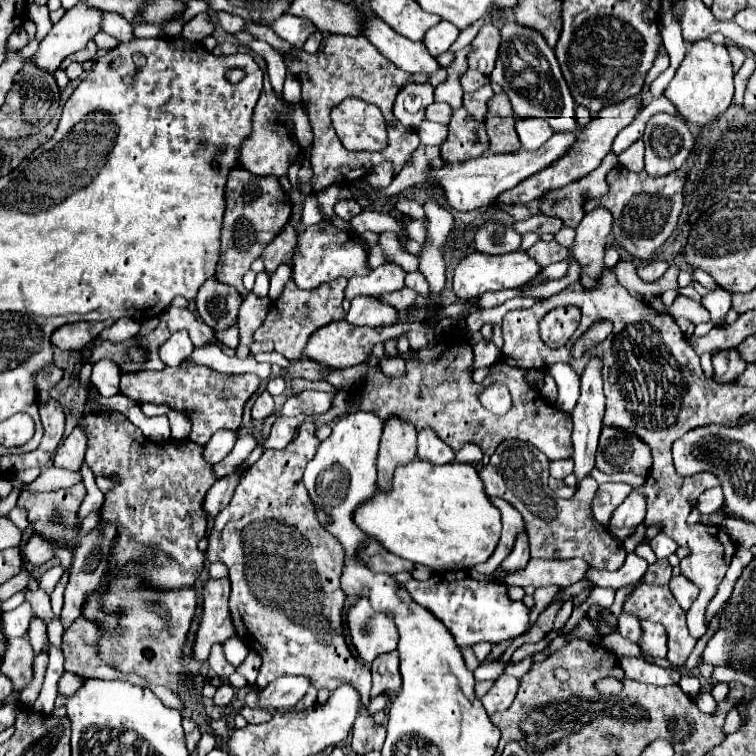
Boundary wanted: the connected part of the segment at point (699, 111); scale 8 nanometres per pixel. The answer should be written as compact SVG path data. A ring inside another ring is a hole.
M700 39L700 41L694 41L690 49L686 49L684 61L676 69L676 75L670 81L670 85L664 89L664 97L668 97L676 105L678 113L686 121L702 127L714 121L716 115L722 113L730 105L734 97L732 79L734 79L734 73L732 73L732 63L728 59L726 47Z

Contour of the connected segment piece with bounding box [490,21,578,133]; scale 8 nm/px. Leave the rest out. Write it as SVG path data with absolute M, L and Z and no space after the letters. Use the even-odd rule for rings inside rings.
M506 21L500 29L500 49L496 57L496 67L490 73L490 81L496 81L504 93L510 97L516 117L546 117L554 133L570 133L576 131L574 109L576 103L570 95L570 89L560 73L554 49L546 43L546 39L530 27L520 23ZM518 45L524 45L526 51L518 51Z

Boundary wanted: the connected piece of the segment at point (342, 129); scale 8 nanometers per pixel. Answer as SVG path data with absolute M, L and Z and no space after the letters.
M344 99L332 111L332 125L346 149L382 151L388 147L386 123L376 105L360 99Z

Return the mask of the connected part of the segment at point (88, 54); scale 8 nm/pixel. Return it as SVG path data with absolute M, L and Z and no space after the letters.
M88 41L86 49L82 49L82 51L74 53L70 59L72 59L72 61L92 61L92 59L96 57L96 51L98 51L96 43L94 43L94 41Z

